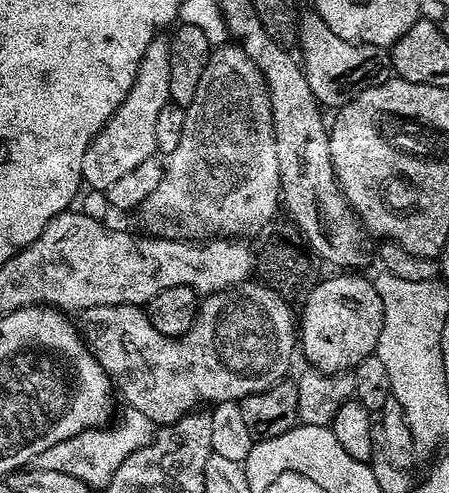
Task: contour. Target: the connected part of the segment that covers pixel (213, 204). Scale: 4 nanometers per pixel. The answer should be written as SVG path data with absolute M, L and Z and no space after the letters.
M228 42L218 45L212 51L209 62L205 62L205 70L201 74L201 82L197 82L197 94L193 94L193 102L186 109L187 113L185 114L185 126L181 133L181 142L178 143L177 150L166 157L161 186L157 186L157 190L153 190L153 194L149 194L149 198L145 198L145 202L141 206L143 224L148 228L146 231L155 238L185 240L188 242L208 242L216 238L247 238L243 236L257 235L274 218L275 211L280 211L281 208L275 123L271 113L269 90L261 70L257 70L253 58L249 58L249 54L245 54L245 50L239 47L238 43Z

